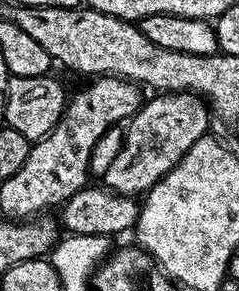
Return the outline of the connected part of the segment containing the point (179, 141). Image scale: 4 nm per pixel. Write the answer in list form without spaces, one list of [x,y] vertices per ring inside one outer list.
[[[161,92],[146,101],[127,122],[129,131],[121,151],[109,162],[105,170],[104,185],[118,194],[144,195],[164,178],[195,144],[195,140],[210,133],[211,111],[200,94],[188,92]]]

